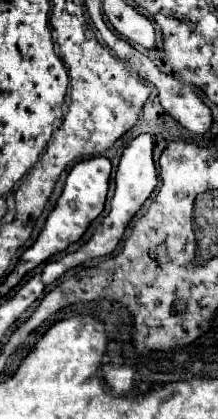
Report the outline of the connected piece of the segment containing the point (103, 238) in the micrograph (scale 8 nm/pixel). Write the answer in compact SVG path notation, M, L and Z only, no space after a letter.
M140 134L122 152L122 158L120 158L120 164L118 164L118 172L116 172L116 192L114 192L114 198L112 198L112 210L110 210L110 214L102 220L102 224L96 228L94 236L84 246L80 246L72 254L64 254L58 260L46 262L44 270L42 270L42 282L48 286L48 284L56 282L66 270L76 268L76 266L84 264L86 260L100 258L100 256L106 256L106 254L114 252L116 246L118 246L118 242L124 236L126 226L130 224L130 220L134 218L134 214L144 206L144 202L150 198L152 190L156 188L156 182L158 180L156 180L156 166L154 166L154 160L152 160L152 138L148 134Z

